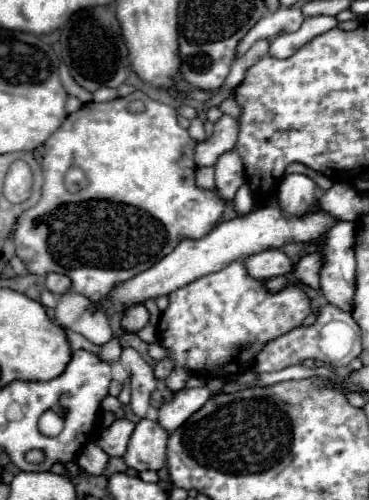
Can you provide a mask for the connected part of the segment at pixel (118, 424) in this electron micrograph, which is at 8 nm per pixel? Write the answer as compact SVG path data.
M117 418L109 428L105 428L99 436L97 436L97 446L103 448L109 456L123 456L127 450L127 442L129 436L133 432L135 424L131 420L125 418Z

